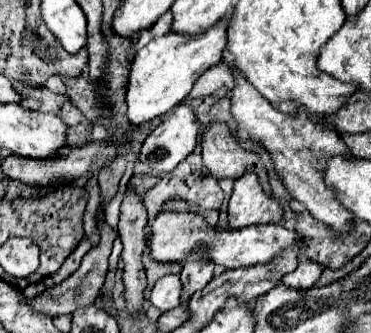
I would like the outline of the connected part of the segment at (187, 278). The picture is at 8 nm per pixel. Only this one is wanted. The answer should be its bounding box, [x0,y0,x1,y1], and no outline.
[182,262,214,306]

